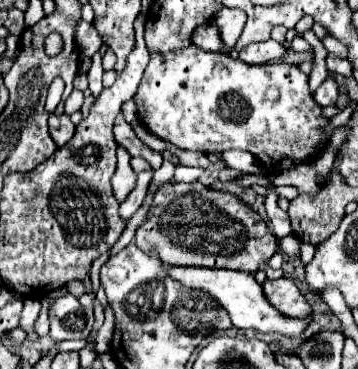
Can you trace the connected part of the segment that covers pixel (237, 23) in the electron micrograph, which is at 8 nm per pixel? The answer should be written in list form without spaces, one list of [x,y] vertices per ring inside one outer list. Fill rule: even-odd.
[[[222,6],[215,14],[215,24],[217,24],[217,28],[219,28],[219,32],[221,32],[221,36],[229,48],[233,48],[233,44],[241,36],[241,30],[243,30],[246,20],[246,13],[236,8]],[[225,15],[227,16],[225,17]]]

